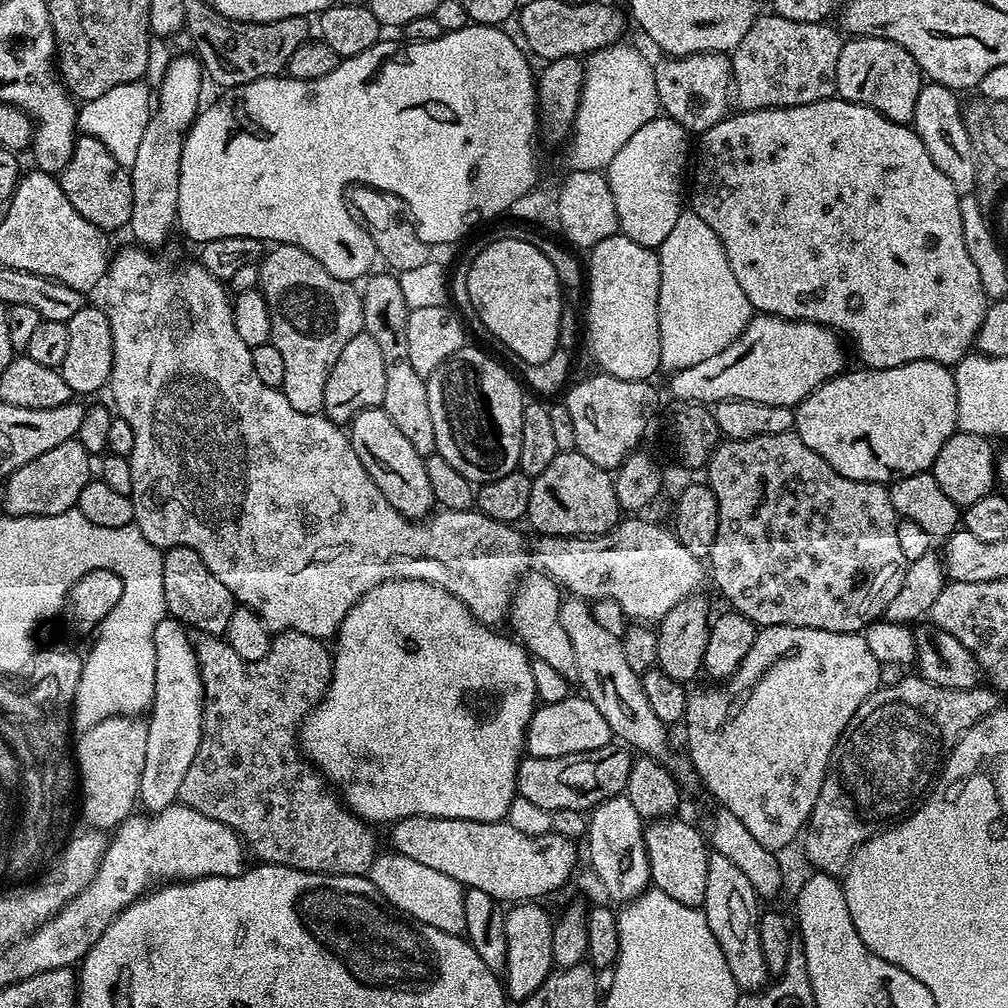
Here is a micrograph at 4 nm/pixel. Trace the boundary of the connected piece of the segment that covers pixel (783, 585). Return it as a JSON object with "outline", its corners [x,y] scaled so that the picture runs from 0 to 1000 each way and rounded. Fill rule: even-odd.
{"outline":[[[789,428],[739,437],[719,436],[707,445],[700,461],[701,468],[700,479],[706,485],[708,494],[712,494],[712,530],[708,530],[704,553],[704,575],[710,578],[711,585],[722,594],[721,602],[725,606],[735,607],[754,623],[796,621],[824,627],[856,628],[862,619],[876,612],[881,598],[891,590],[895,573],[899,573],[903,559],[899,554],[895,554],[895,545],[891,543],[891,513],[878,481],[844,476],[831,470],[831,466],[827,466],[827,462],[823,462],[819,454],[808,450],[808,446],[804,446],[804,442],[800,442],[800,438],[796,438],[796,435],[791,433]]]}

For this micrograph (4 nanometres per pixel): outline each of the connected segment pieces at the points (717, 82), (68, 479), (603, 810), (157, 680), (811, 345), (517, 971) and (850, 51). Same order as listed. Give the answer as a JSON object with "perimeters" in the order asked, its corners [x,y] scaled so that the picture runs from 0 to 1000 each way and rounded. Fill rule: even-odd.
{"perimeters":[[[[697,52],[696,54],[685,54],[684,56],[669,56],[666,58],[656,59],[656,63],[650,64],[649,70],[651,73],[651,88],[653,89],[653,97],[655,98],[655,105],[658,114],[663,115],[669,121],[673,121],[679,126],[684,133],[693,133],[704,129],[704,125],[708,125],[713,119],[718,118],[719,115],[723,114],[724,107],[722,107],[722,99],[724,103],[724,96],[727,94],[728,88],[726,86],[726,62],[725,59],[719,53],[716,52]]],[[[76,436],[62,438],[62,442],[54,442],[54,446],[46,446],[46,450],[34,454],[34,458],[26,458],[26,462],[14,466],[3,477],[3,507],[9,512],[53,512],[72,507],[77,490],[81,490],[81,485],[92,475],[91,456],[92,453]]],[[[616,788],[586,803],[583,810],[581,836],[587,840],[586,864],[591,865],[599,880],[599,888],[605,894],[632,893],[645,880],[645,855],[641,847],[639,822],[641,815],[629,804],[622,789]]],[[[170,613],[157,617],[153,621],[153,649],[153,692],[146,711],[145,760],[141,760],[137,791],[148,807],[176,797],[181,772],[185,772],[192,748],[196,748],[202,723],[202,682],[187,623]]],[[[757,312],[747,313],[746,317],[740,323],[731,337],[724,339],[724,343],[720,343],[720,347],[716,347],[716,351],[708,351],[708,355],[700,355],[700,359],[692,359],[692,363],[685,363],[677,366],[676,369],[666,370],[663,385],[672,393],[672,398],[675,399],[689,399],[697,403],[709,403],[714,397],[739,397],[740,399],[760,399],[760,403],[780,403],[786,405],[789,402],[795,401],[802,392],[812,383],[815,383],[819,378],[826,377],[827,374],[838,368],[837,349],[833,346],[834,334],[830,332],[826,326],[820,321],[805,321],[799,317],[777,317],[774,313],[760,313]]],[[[512,895],[500,906],[502,954],[498,975],[505,993],[515,994],[526,990],[526,986],[530,986],[530,982],[534,982],[534,978],[538,978],[538,974],[542,974],[542,970],[550,963],[550,913],[549,910],[544,910],[544,905],[538,898],[536,895]]],[[[858,36],[841,38],[834,43],[829,74],[832,98],[858,103],[860,107],[871,109],[871,113],[887,121],[904,124],[907,105],[911,105],[914,86],[913,67],[907,62],[907,58],[903,58],[903,54],[895,50],[895,46],[879,38],[859,38]]]]}

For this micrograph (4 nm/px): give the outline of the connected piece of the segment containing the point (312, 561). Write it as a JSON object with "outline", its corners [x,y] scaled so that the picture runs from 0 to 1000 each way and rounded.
{"outline":[[[142,244],[130,245],[123,246],[116,254],[114,251],[110,255],[105,281],[102,283],[101,290],[107,293],[105,309],[109,315],[109,331],[113,331],[113,359],[111,360],[111,375],[109,378],[109,390],[111,389],[111,397],[115,400],[113,409],[118,416],[129,419],[129,427],[133,427],[133,446],[130,452],[127,453],[127,457],[129,458],[129,474],[133,474],[130,490],[131,501],[133,502],[133,519],[137,526],[141,526],[141,534],[145,534],[145,538],[149,538],[154,544],[160,546],[168,544],[188,544],[192,546],[192,550],[196,550],[196,554],[200,554],[200,558],[204,558],[208,569],[212,569],[212,573],[216,573],[216,577],[220,577],[220,581],[224,581],[224,585],[228,585],[228,589],[234,594],[235,600],[256,608],[260,613],[260,617],[266,622],[267,628],[270,629],[275,627],[299,627],[300,629],[308,629],[313,635],[324,636],[326,633],[332,632],[338,617],[343,613],[343,609],[347,604],[363,588],[371,585],[371,581],[375,581],[384,575],[422,575],[428,579],[434,579],[438,585],[450,589],[450,593],[457,595],[474,612],[478,619],[485,621],[495,620],[495,615],[499,616],[504,610],[504,604],[508,602],[508,590],[512,588],[513,579],[516,578],[518,572],[526,563],[526,561],[524,561],[524,556],[526,560],[526,544],[522,536],[520,540],[519,534],[511,528],[513,525],[507,520],[499,520],[493,516],[488,516],[471,506],[463,508],[433,506],[422,516],[408,516],[399,510],[395,510],[395,506],[391,506],[391,502],[387,502],[387,498],[383,498],[383,493],[379,491],[379,486],[375,486],[375,482],[371,482],[371,474],[367,474],[367,470],[363,470],[363,462],[359,462],[359,458],[355,458],[355,450],[351,450],[351,442],[349,441],[346,430],[338,422],[332,421],[331,418],[326,417],[320,411],[300,411],[296,407],[292,407],[292,403],[288,403],[288,399],[284,399],[279,386],[264,383],[264,379],[257,377],[256,370],[252,368],[250,346],[244,343],[244,339],[240,339],[240,334],[236,331],[234,324],[232,324],[232,312],[230,311],[230,298],[228,297],[227,287],[219,279],[213,278],[197,260],[183,262],[180,266],[170,266],[165,259],[158,258],[155,255],[158,253],[152,252],[148,247]]]}

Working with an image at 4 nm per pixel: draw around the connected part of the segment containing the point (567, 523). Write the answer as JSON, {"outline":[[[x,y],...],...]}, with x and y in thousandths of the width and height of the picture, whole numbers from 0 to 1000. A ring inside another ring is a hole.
{"outline":[[[555,448],[550,458],[529,475],[522,516],[537,532],[595,532],[605,527],[616,512],[608,469],[589,462],[575,448]]]}

